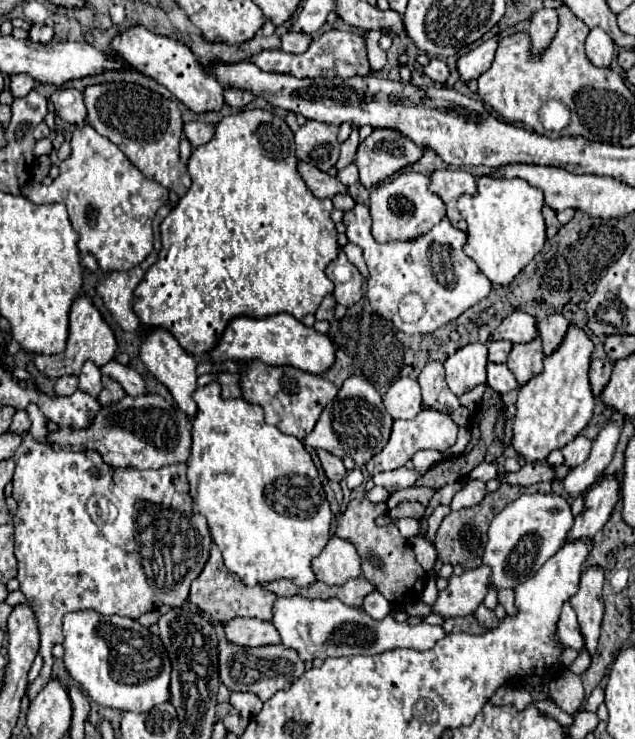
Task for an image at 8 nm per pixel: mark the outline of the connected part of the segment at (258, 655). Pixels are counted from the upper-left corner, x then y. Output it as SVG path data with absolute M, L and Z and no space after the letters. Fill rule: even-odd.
M221 637L219 641L219 677L229 691L249 691L261 701L271 699L275 691L285 691L305 673L305 663L299 659L295 649L283 645L265 647L237 647Z

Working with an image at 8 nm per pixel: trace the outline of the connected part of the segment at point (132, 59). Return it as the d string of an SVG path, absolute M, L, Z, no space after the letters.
M133 25L115 37L111 41L111 47L133 69L137 69L139 73L143 73L143 75L155 79L157 83L165 85L193 113L221 111L223 87L203 71L201 63L195 59L195 55L191 53L191 49L185 43L175 41L171 37L165 37L165 35L157 35L149 29L145 29L143 25Z

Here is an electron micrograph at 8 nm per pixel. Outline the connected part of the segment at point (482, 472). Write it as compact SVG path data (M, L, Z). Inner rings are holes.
M481 463L479 467L475 467L475 477L481 479L481 481L487 481L487 479L493 479L497 475L497 465L495 463Z

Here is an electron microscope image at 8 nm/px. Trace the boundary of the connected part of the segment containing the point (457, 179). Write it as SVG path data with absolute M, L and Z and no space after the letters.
M443 169L443 171L435 171L431 175L431 185L429 185L429 191L439 195L447 207L447 217L451 221L453 227L465 231L467 225L465 225L465 219L459 215L457 211L457 199L459 195L463 193L475 193L477 187L475 187L475 177L463 169L455 169L455 171L449 171L449 169Z

